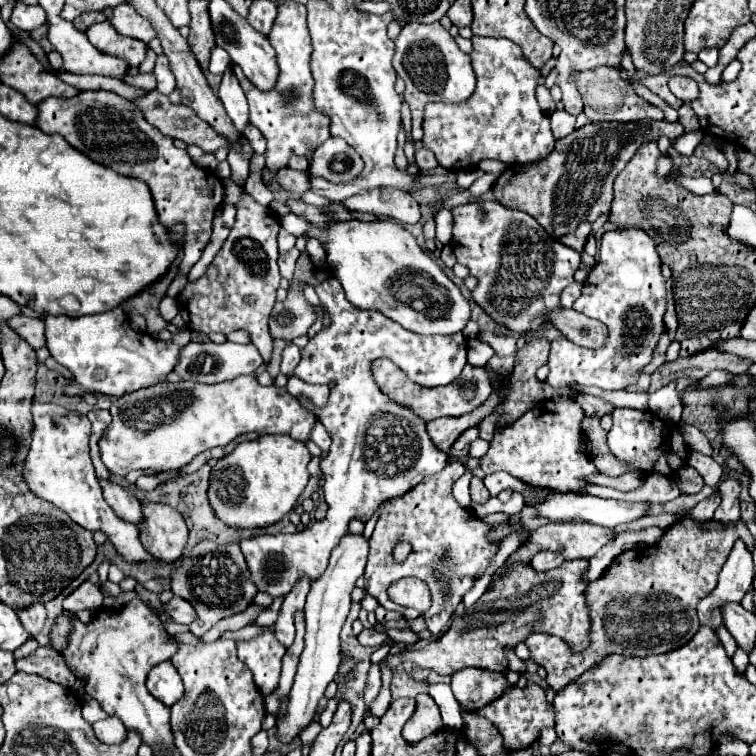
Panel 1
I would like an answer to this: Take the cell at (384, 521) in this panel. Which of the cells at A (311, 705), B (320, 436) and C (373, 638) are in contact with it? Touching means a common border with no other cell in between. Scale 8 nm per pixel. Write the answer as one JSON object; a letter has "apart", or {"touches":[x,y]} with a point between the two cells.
{"A":{"touches":[366,557]},"B":"apart","C":"apart"}

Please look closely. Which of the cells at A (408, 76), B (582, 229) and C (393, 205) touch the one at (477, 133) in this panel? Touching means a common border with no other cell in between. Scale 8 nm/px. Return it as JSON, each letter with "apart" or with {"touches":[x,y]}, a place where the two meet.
{"A":{"touches":[450,103]},"B":{"touches":[535,161]},"C":"apart"}

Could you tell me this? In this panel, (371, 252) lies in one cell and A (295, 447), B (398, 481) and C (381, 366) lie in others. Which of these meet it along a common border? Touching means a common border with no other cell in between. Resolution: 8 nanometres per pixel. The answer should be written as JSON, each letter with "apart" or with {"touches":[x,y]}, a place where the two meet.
{"A":"apart","B":{"touches":[385,315]},"C":"apart"}

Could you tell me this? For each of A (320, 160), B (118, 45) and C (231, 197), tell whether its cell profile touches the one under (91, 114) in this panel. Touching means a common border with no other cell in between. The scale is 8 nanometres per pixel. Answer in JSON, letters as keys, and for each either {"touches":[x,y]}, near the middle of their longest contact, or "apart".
{"A":"apart","B":"apart","C":{"touches":[223,191]}}

